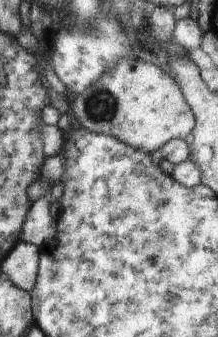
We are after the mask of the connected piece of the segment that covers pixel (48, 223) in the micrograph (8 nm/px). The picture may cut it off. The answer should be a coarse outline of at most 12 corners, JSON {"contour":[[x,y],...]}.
{"contour":[[52,199],[32,203],[19,242],[42,248],[55,237]]}

